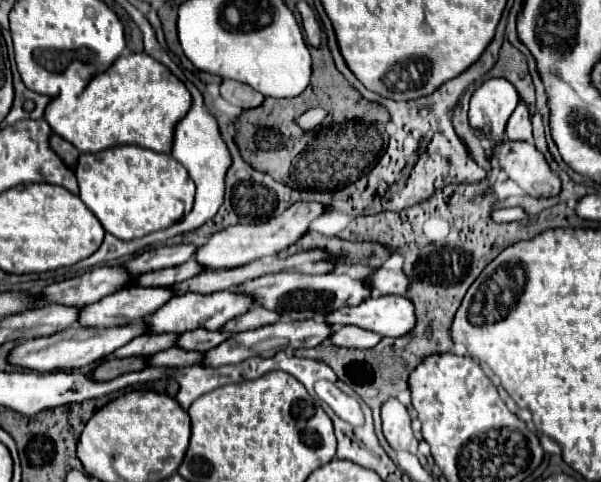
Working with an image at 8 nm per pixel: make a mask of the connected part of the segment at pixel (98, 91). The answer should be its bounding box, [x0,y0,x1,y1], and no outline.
[44,53,192,153]

